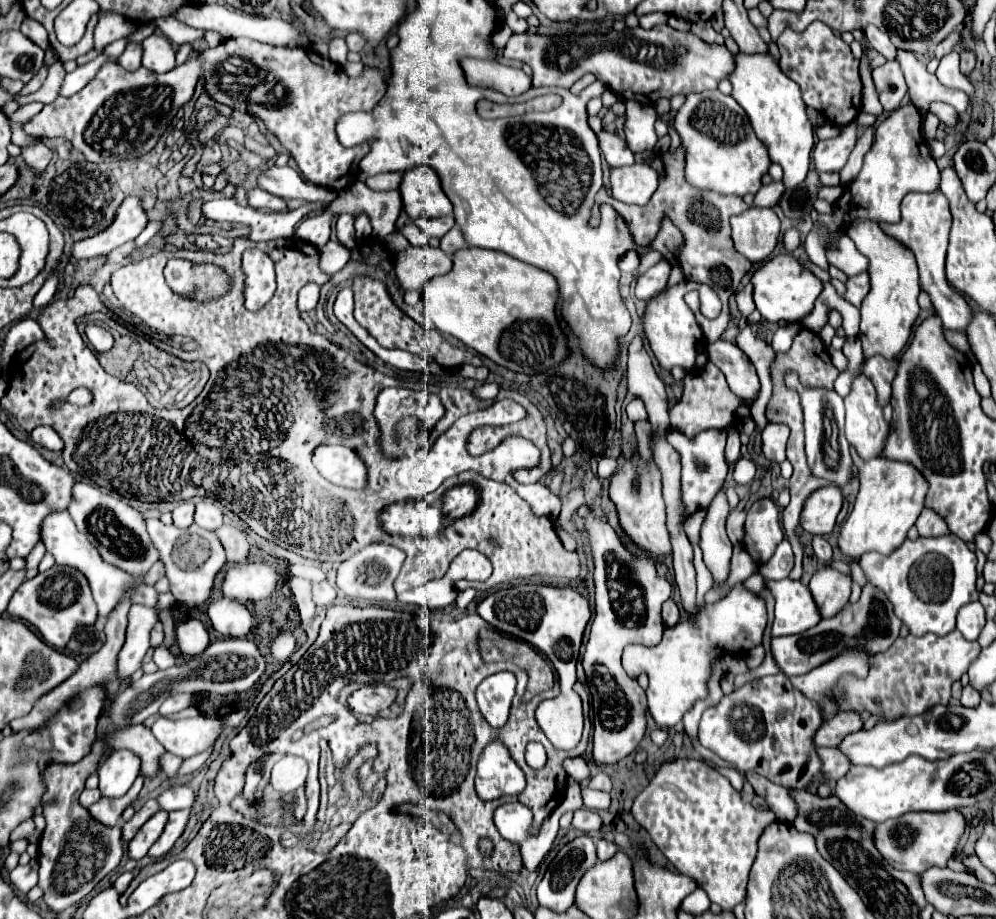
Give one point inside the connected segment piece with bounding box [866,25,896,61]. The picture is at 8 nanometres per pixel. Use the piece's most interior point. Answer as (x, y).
(878, 40)

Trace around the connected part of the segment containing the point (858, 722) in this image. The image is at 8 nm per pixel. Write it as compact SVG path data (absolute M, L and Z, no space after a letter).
M838 713L828 719L814 735L814 743L818 747L838 747L842 737L862 729L862 719L858 713Z

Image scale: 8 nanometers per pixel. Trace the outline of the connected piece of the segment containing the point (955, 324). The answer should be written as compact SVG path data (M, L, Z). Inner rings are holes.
M908 193L902 203L902 219L898 223L882 223L880 229L886 235L896 237L898 243L908 247L918 263L920 271L920 287L930 295L932 305L936 309L936 315L942 319L946 329L956 329L956 331L966 331L970 319L972 319L972 309L964 301L964 297L946 281L944 275L944 257L946 257L946 245L948 245L948 231L950 231L950 209L948 201L942 193Z

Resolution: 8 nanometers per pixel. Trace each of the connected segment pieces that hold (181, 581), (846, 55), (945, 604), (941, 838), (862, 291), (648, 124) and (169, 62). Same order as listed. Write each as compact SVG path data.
M146 519L146 528L160 551L160 559L166 565L166 577L172 583L172 595L176 601L188 605L190 609L206 605L212 593L214 577L226 563L226 551L216 533L206 531L198 525L178 529L174 525L164 525L160 519Z
M814 21L802 33L786 29L776 43L780 49L780 69L800 85L806 105L822 111L820 115L838 127L848 125L858 117L862 111L862 81L858 75L858 59L852 55L848 43L834 35L826 23Z
M952 533L942 537L918 537L916 541L906 539L890 557L882 557L880 553L864 553L860 557L860 567L866 575L866 579L872 585L878 585L886 597L894 605L894 613L902 619L904 625L910 627L910 633L916 637L922 637L926 633L936 635L948 635L956 629L956 615L962 605L978 601L976 591L976 555L968 549L968 545L954 537Z
M952 809L952 811L940 811L940 813L906 813L902 817L884 821L876 825L874 843L882 857L900 871L912 871L912 873L924 873L930 867L946 867L946 863L956 855L956 847L966 831L966 817Z
M860 273L856 277L850 277L846 281L846 287L848 287L848 291L846 291L844 299L848 299L852 305L860 307L864 297L866 297L866 293L870 293L870 279L868 279L866 273Z
M624 99L626 105L626 143L628 147L636 151L646 151L656 145L656 133L654 133L654 123L656 123L656 109L650 105L642 105L640 101L628 101Z
M154 33L142 41L144 57L142 65L154 73L166 73L176 67L176 47L162 33Z

